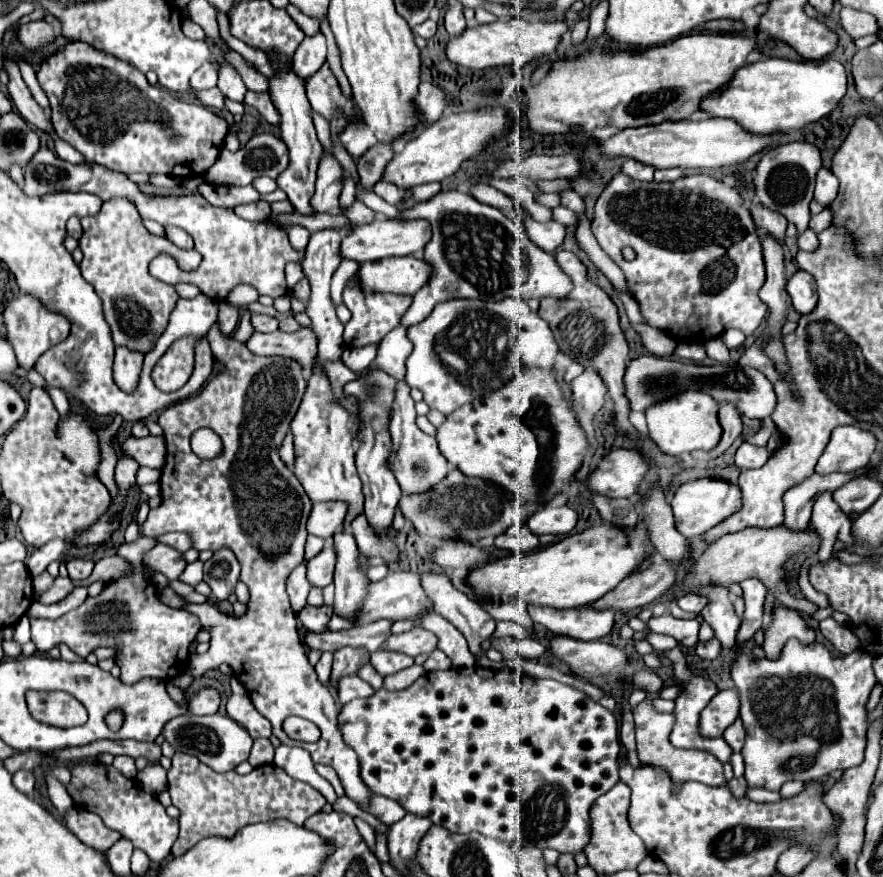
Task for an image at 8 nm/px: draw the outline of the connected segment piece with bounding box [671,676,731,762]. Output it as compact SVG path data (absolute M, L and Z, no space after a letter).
M693 676L687 682L675 680L675 684L681 688L681 692L675 698L675 726L671 732L671 744L677 748L701 748L717 756L721 762L727 762L731 752L723 738L709 740L697 734L699 712L717 694L715 682L711 682L709 678Z

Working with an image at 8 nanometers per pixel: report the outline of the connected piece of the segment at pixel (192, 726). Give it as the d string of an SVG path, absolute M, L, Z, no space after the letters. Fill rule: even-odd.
M221 714L171 718L163 726L161 734L165 742L169 742L177 752L187 752L191 756L197 756L203 764L211 766L215 772L227 772L233 770L237 764L245 762L253 746L253 738L249 736L249 732L229 716L221 716Z

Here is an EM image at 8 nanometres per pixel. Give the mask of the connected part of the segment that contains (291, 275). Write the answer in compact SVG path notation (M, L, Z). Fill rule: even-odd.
M295 262L287 264L287 268L285 268L285 276L287 276L287 286L289 286L289 290L291 290L291 288L303 278L301 264L295 264Z

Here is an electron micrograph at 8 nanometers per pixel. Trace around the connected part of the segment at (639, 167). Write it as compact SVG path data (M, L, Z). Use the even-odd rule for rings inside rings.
M627 160L627 162L623 164L621 172L627 174L629 178L633 178L633 180L639 180L639 182L651 182L651 180L653 180L655 168L647 166L647 164L641 164L641 162L637 162L637 160Z

